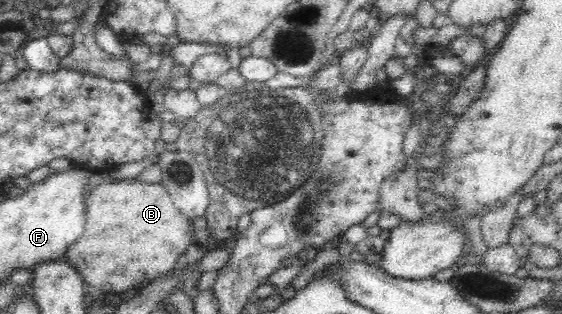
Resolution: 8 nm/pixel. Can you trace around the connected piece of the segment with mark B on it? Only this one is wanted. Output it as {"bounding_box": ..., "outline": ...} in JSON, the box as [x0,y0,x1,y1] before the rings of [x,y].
{"bounding_box":[65,179,194,294],"outline":[[[106,179],[103,184],[98,185],[96,188],[92,189],[89,196],[84,198],[86,201],[86,218],[84,222],[84,230],[80,235],[80,238],[77,238],[74,243],[69,244],[66,249],[65,255],[68,259],[68,263],[82,275],[82,280],[85,283],[88,283],[97,288],[98,291],[104,293],[114,293],[118,294],[120,292],[130,290],[130,288],[141,287],[147,285],[153,278],[156,278],[158,275],[167,273],[168,271],[173,270],[176,260],[180,258],[181,254],[184,254],[184,251],[190,243],[194,242],[194,234],[192,222],[188,221],[182,213],[176,208],[176,205],[171,200],[169,192],[166,190],[166,187],[159,184],[146,184],[146,182],[139,182],[136,179],[133,180],[120,180],[113,181]]]}

